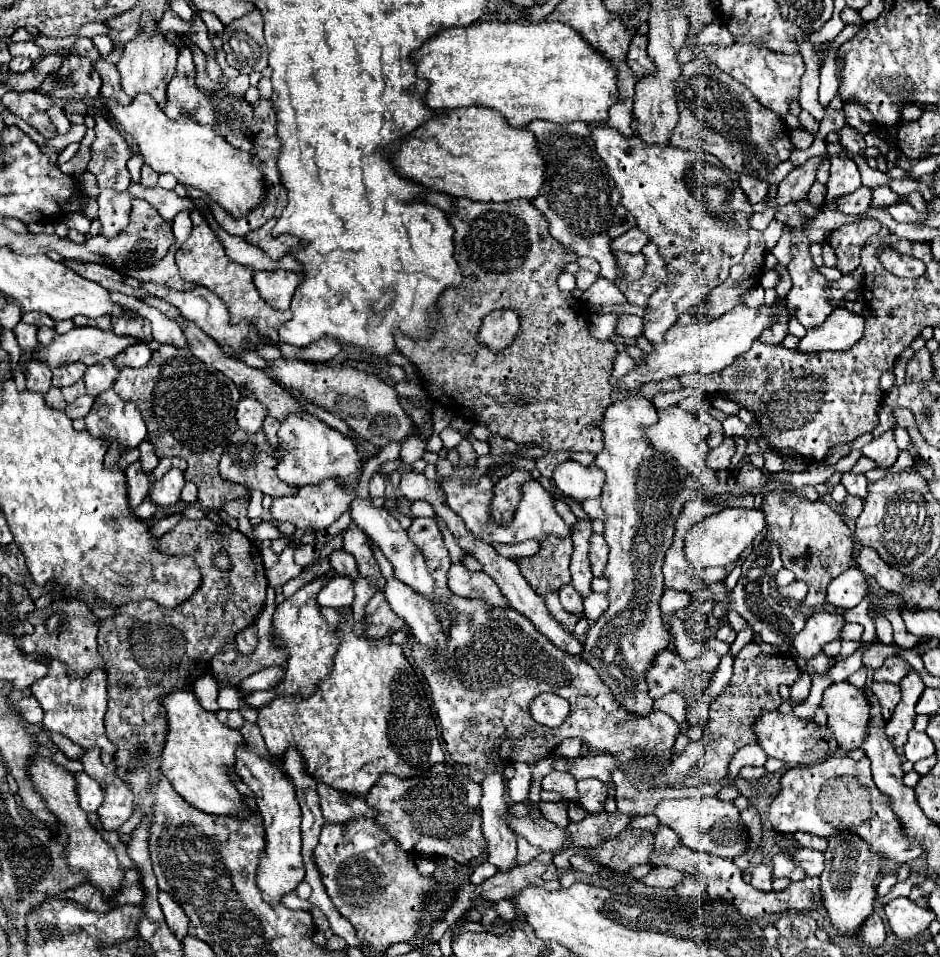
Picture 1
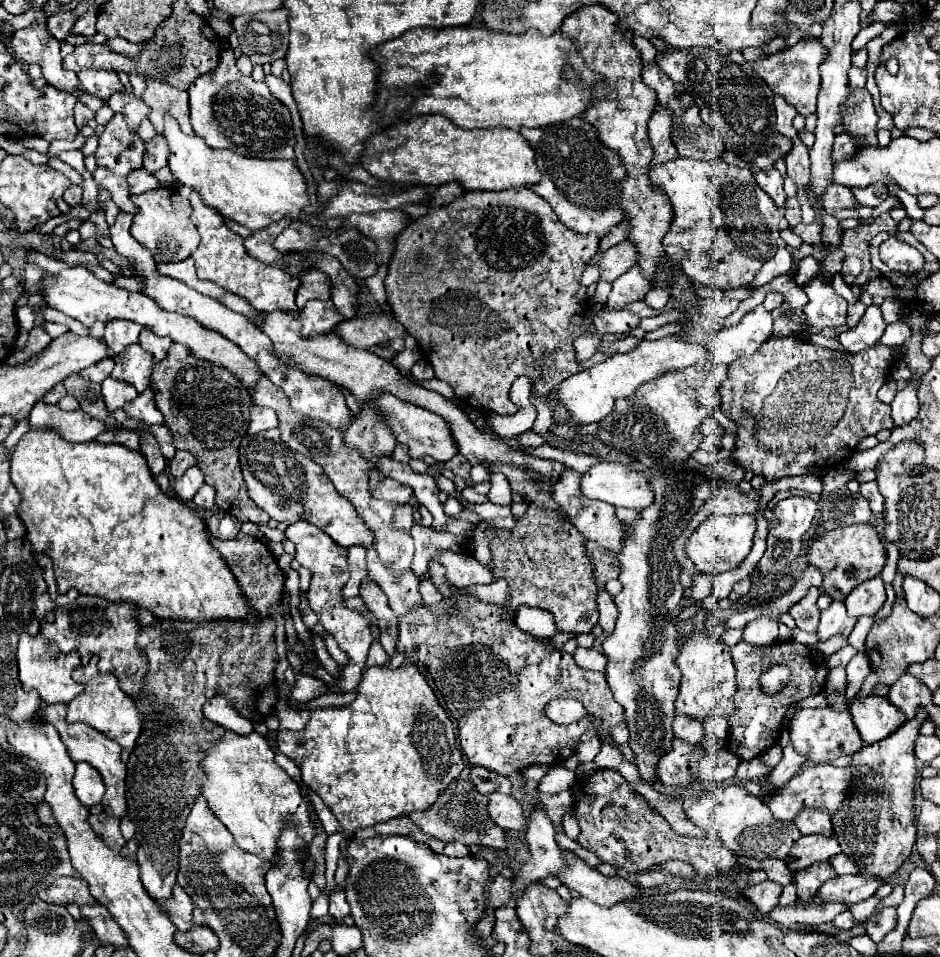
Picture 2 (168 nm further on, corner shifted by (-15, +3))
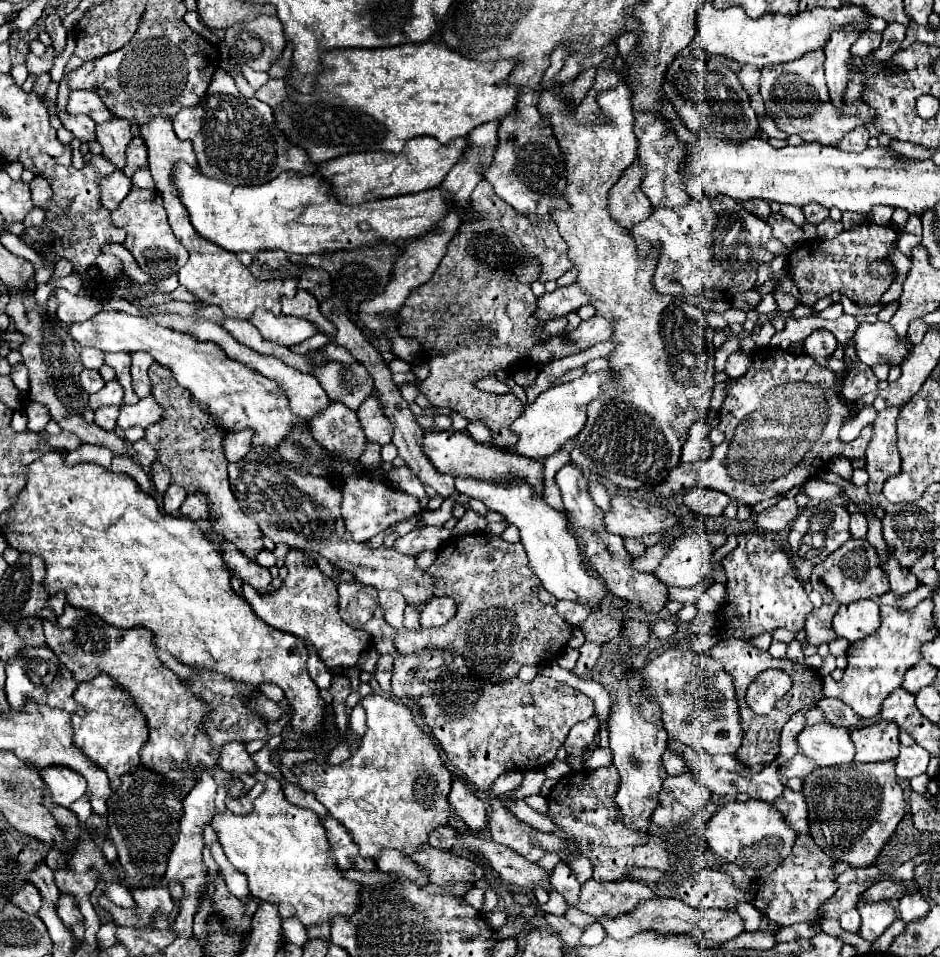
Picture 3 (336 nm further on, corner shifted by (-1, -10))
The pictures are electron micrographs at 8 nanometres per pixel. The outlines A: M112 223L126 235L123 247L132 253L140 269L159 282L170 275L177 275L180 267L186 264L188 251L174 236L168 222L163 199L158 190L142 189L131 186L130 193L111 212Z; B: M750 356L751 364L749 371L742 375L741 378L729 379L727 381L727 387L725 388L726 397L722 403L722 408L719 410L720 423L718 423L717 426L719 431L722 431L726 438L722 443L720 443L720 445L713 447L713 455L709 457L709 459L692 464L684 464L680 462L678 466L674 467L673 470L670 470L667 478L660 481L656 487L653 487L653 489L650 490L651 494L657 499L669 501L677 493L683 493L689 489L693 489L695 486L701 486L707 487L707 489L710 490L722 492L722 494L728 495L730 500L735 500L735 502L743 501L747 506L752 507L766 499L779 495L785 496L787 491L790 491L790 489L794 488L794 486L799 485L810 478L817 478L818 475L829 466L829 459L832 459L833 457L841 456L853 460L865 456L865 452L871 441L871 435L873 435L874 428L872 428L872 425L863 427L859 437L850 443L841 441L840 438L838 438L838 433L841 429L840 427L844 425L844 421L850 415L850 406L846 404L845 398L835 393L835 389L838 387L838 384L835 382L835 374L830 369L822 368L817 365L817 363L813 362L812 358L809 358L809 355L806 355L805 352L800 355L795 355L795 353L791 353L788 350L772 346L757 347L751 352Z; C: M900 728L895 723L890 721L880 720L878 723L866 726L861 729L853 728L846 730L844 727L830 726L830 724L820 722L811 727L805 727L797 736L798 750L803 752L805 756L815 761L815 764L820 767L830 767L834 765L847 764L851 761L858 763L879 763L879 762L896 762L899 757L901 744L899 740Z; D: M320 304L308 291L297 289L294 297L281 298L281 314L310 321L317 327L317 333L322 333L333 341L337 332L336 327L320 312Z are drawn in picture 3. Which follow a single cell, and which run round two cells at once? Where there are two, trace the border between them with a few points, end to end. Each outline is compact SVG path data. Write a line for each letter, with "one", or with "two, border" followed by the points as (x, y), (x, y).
A: one
B: one
C: two, border (850, 730), (849, 737), (854, 746), (855, 760)
D: one

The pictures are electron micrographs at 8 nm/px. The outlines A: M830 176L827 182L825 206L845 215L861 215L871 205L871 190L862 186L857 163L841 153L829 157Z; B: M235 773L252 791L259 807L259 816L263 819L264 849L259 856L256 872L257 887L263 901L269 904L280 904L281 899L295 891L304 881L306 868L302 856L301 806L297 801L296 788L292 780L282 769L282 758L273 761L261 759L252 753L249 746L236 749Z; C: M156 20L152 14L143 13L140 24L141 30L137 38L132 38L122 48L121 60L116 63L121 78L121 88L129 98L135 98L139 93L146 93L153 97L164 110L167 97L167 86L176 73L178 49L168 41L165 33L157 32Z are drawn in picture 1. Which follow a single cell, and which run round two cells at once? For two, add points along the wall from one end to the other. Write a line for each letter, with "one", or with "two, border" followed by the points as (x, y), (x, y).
A: two, border (861, 186), (841, 196), (835, 202), (836, 209)
B: one
C: one

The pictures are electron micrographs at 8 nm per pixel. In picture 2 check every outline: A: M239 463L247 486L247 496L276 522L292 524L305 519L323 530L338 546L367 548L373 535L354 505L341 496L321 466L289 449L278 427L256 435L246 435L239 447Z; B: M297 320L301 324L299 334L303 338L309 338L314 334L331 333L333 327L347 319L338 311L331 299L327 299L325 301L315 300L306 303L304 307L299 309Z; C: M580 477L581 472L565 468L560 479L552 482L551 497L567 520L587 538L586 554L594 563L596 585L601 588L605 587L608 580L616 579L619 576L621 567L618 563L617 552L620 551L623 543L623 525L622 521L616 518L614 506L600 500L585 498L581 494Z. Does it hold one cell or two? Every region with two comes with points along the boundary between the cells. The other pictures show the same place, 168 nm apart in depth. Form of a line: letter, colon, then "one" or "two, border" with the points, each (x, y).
A: one
B: one
C: two, border (587, 541), (595, 540), (605, 549), (616, 553)

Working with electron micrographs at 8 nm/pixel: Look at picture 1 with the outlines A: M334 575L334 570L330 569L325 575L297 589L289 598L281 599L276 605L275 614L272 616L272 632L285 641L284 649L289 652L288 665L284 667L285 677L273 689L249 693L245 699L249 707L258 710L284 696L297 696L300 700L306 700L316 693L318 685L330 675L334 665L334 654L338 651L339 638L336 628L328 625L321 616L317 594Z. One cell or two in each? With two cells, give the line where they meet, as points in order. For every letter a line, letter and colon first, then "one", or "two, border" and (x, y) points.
A: one

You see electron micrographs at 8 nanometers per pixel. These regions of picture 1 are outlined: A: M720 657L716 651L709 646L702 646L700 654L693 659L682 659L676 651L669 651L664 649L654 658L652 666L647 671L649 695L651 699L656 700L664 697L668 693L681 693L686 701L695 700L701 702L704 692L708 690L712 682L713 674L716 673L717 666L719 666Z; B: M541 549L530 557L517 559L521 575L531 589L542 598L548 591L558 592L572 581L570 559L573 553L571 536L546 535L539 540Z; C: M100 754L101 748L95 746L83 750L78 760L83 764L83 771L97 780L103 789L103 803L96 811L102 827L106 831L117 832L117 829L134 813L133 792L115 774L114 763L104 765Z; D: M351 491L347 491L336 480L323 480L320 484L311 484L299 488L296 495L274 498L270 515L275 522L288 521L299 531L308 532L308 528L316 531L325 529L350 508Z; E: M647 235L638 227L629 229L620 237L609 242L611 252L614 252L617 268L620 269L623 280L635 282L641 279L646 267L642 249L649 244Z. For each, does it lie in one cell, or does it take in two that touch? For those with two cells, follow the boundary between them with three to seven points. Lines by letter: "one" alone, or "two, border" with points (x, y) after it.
A: one
B: one
C: one
D: one
E: two, border (614, 252), (621, 251), (629, 254), (641, 252)

